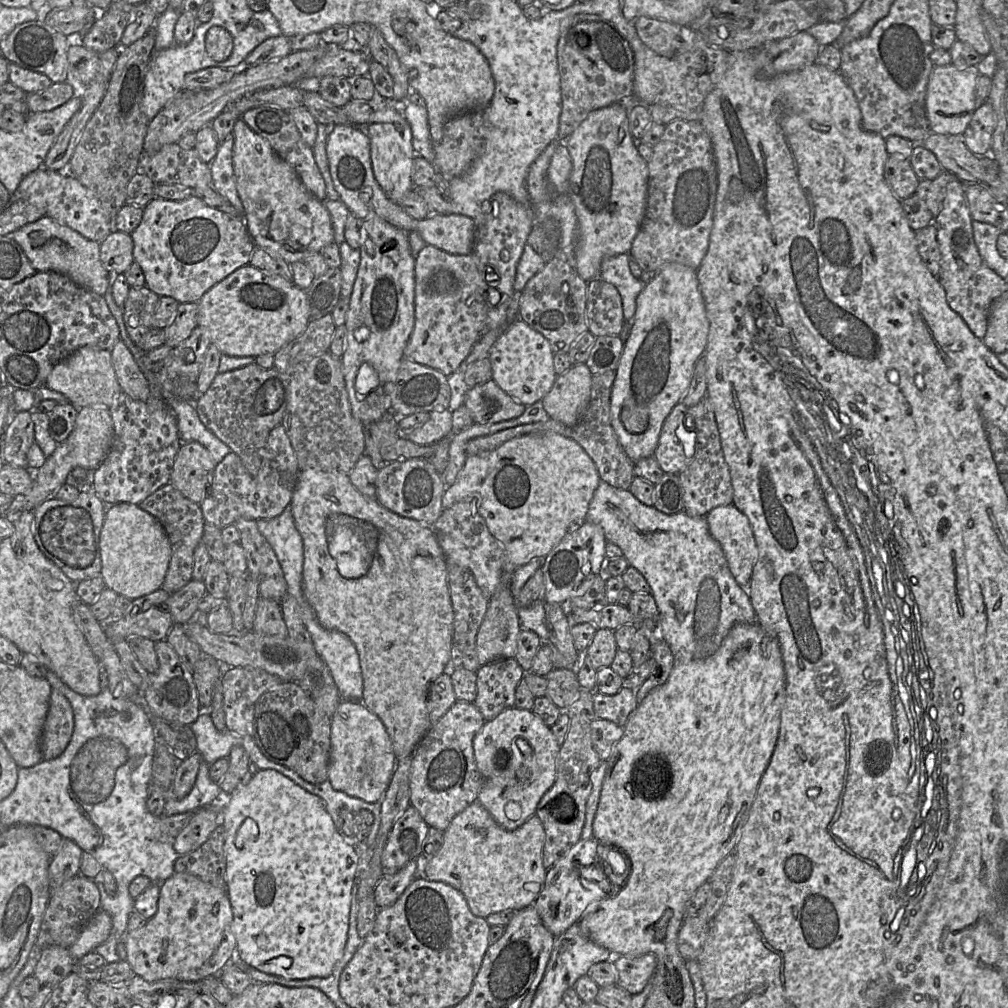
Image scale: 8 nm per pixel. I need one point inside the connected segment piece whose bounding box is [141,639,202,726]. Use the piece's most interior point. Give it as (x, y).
(171, 694)

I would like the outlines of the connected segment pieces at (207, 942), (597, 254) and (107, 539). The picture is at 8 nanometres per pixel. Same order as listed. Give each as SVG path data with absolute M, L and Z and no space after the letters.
M174 873L164 883L160 884L161 889L158 900L158 910L156 914L147 921L145 926L130 932L126 931L123 938L127 950L127 961L132 967L134 973L148 982L155 982L163 979L177 979L180 981L196 982L214 975L216 972L219 972L229 963L231 958L233 958L233 951L235 950L235 952L238 953L236 947L236 938L232 932L233 912L227 890L225 888L213 886L202 881L196 876L186 873Z
M618 102L593 110L566 140L573 164L569 180L569 195L578 219L571 262L579 276L586 282L599 278L601 263L606 257L629 253L646 213L648 163L633 143L628 110L626 106Z
M107 505L100 533L101 576L118 595L135 600L161 589L171 559L169 537L161 523L139 505Z

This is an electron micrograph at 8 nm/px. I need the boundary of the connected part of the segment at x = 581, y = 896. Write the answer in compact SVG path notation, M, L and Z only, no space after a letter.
M596 839L580 840L565 856L560 858L550 869L547 870L544 886L537 899L533 903L543 925L555 936L563 934L572 924L577 923L584 915L586 909L596 900L598 895L611 895L610 891L603 891L594 882L586 880L580 875L579 868L592 869L592 862L599 856L607 863L607 856L611 849L601 845Z

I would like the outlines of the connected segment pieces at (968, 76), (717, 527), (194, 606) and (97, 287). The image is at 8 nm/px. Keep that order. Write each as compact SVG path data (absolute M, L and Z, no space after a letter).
M953 65L934 66L925 95L926 115L930 129L936 134L962 135L976 109L977 66L957 69Z
M728 504L711 509L705 518L709 532L719 542L736 582L747 588L758 558L748 517L733 504Z
M191 580L167 599L168 610L175 624L186 624L198 612L198 604L207 594L204 581Z
M45 215L11 233L36 271L66 275L75 284L103 296L109 285L109 272L100 259L100 244Z

